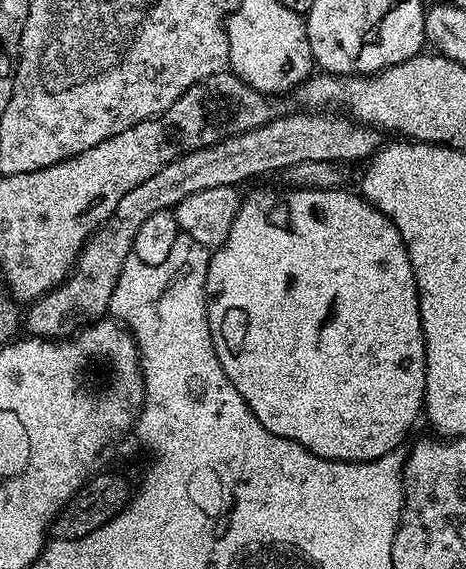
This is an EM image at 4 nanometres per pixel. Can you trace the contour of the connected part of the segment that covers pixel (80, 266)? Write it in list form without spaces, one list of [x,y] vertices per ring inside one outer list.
[[[294,113],[298,114],[286,114],[283,118],[282,115],[276,116],[260,128],[252,128],[208,148],[184,154],[172,160],[172,164],[160,168],[156,176],[144,180],[144,184],[136,184],[136,188],[132,188],[132,192],[128,192],[128,196],[116,204],[116,212],[112,212],[112,216],[108,216],[103,226],[86,241],[66,281],[42,298],[35,298],[29,303],[27,310],[30,311],[24,314],[25,329],[27,326],[30,329],[27,331],[39,338],[61,340],[99,321],[110,309],[112,292],[116,288],[116,280],[120,280],[124,260],[133,255],[140,224],[144,224],[148,216],[156,216],[156,212],[169,211],[178,206],[184,196],[192,196],[192,192],[204,192],[204,188],[237,187],[238,182],[246,182],[257,174],[270,174],[273,170],[281,172],[287,166],[312,160],[339,164],[361,163],[383,145],[383,135],[379,131],[351,120],[345,113]]]

